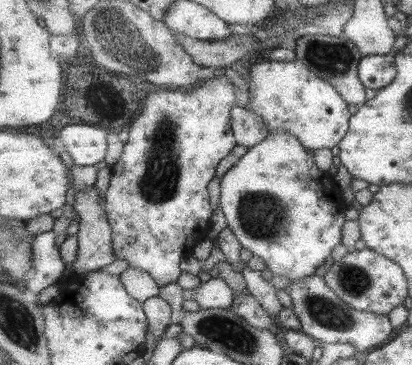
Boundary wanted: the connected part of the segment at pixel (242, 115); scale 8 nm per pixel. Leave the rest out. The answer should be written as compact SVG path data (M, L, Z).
M236 106L230 114L230 125L232 125L238 146L246 146L251 149L264 142L271 136L268 125L262 117L258 117L254 111L246 107Z

